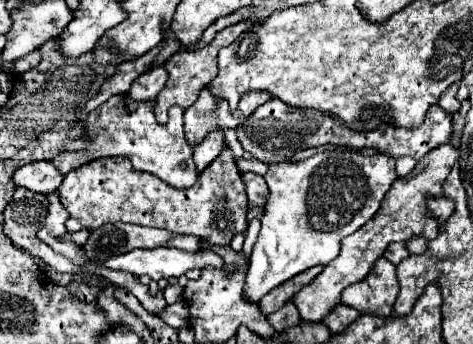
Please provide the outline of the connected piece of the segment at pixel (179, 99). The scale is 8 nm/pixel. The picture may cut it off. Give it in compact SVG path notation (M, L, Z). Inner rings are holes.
M246 20L246 22L234 24L230 28L224 28L222 32L216 34L216 38L208 46L204 46L200 50L188 50L188 52L186 50L180 50L180 52L176 52L174 56L170 56L166 60L164 68L168 72L168 80L164 84L164 90L156 96L156 104L154 104L154 114L156 114L156 122L158 124L166 124L166 110L172 104L178 104L182 108L188 108L190 104L194 104L194 100L198 98L200 90L206 88L210 84L210 80L216 76L216 56L218 56L218 50L222 46L232 44L242 32L246 32L246 30L251 28L252 24L256 24L256 20ZM198 52L202 52L202 54L198 54Z

